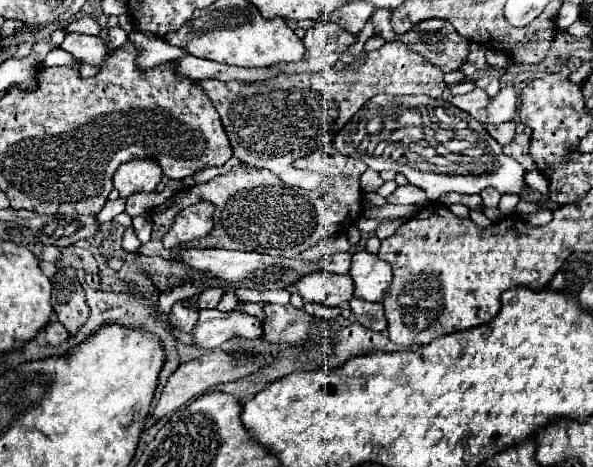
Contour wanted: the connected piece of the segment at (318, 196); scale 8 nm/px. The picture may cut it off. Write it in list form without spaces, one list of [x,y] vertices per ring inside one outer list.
[[[322,148],[296,160],[294,166],[318,172],[322,176],[322,184],[316,190],[300,190],[286,186],[270,170],[238,164],[230,172],[216,176],[210,182],[176,192],[164,204],[150,210],[152,237],[148,244],[142,244],[138,248],[138,254],[178,260],[181,250],[163,248],[162,237],[171,228],[179,210],[196,204],[198,200],[208,200],[216,206],[214,228],[206,237],[185,244],[188,248],[224,248],[296,258],[302,250],[312,248],[314,244],[318,244],[318,240],[330,236],[332,232],[346,232],[356,224],[362,212],[360,174],[368,168],[364,162],[342,158],[342,154],[334,154],[332,148]]]

